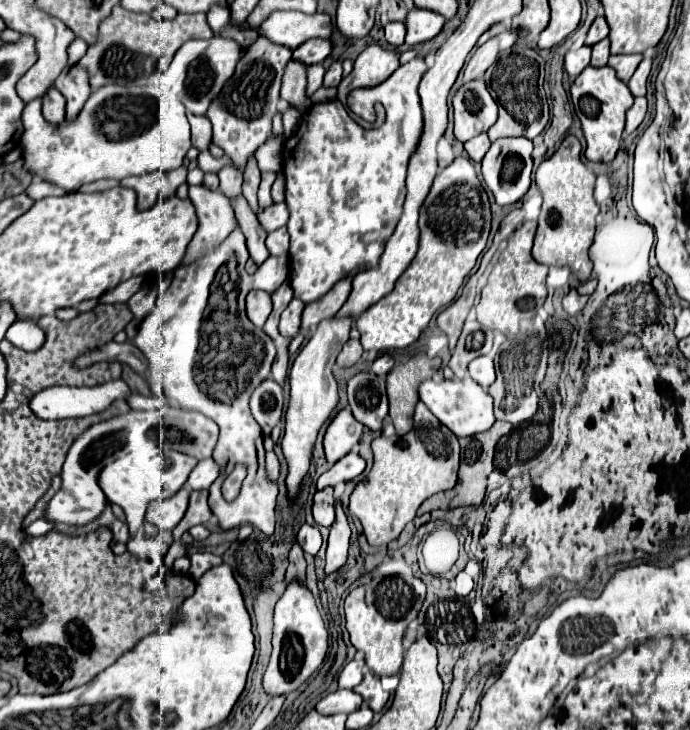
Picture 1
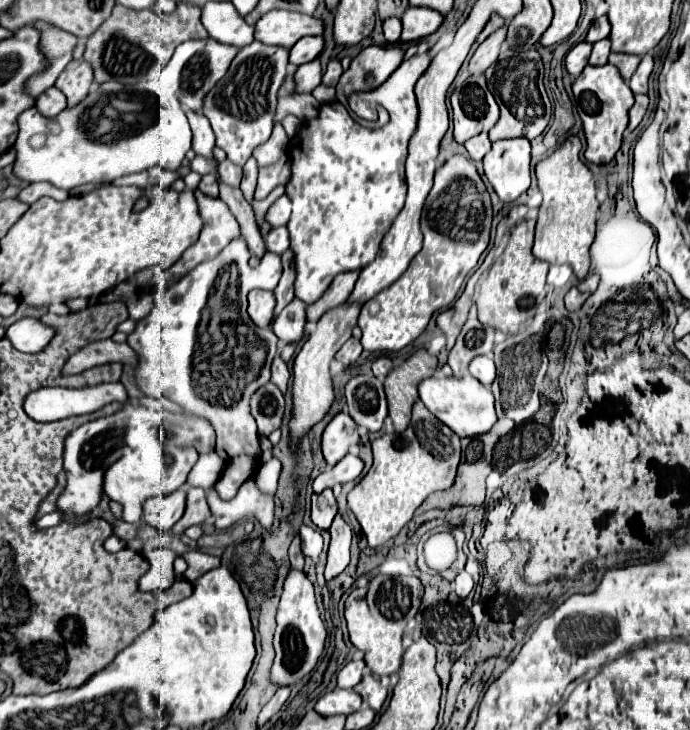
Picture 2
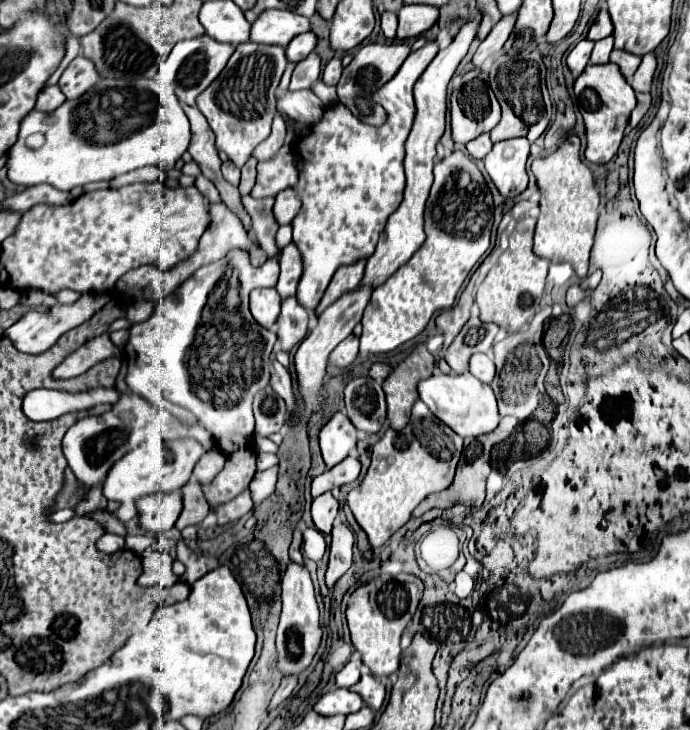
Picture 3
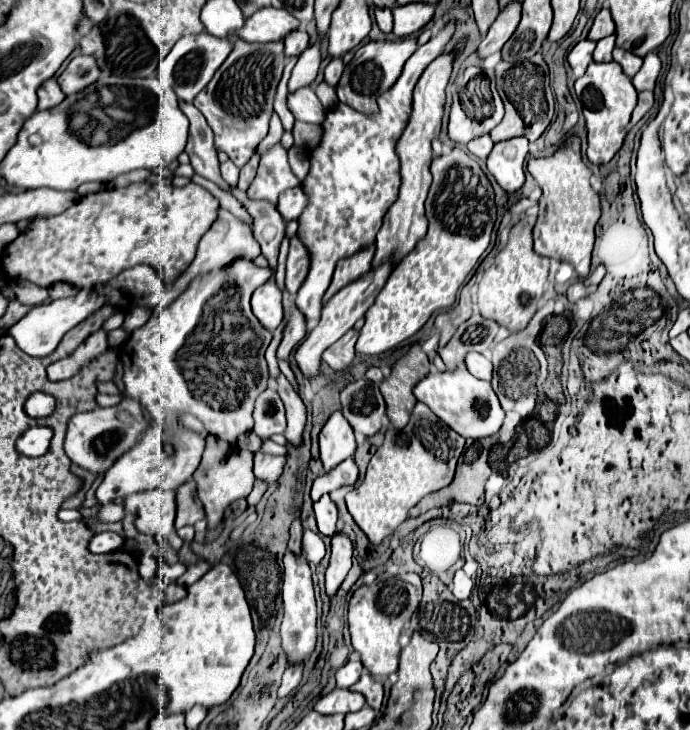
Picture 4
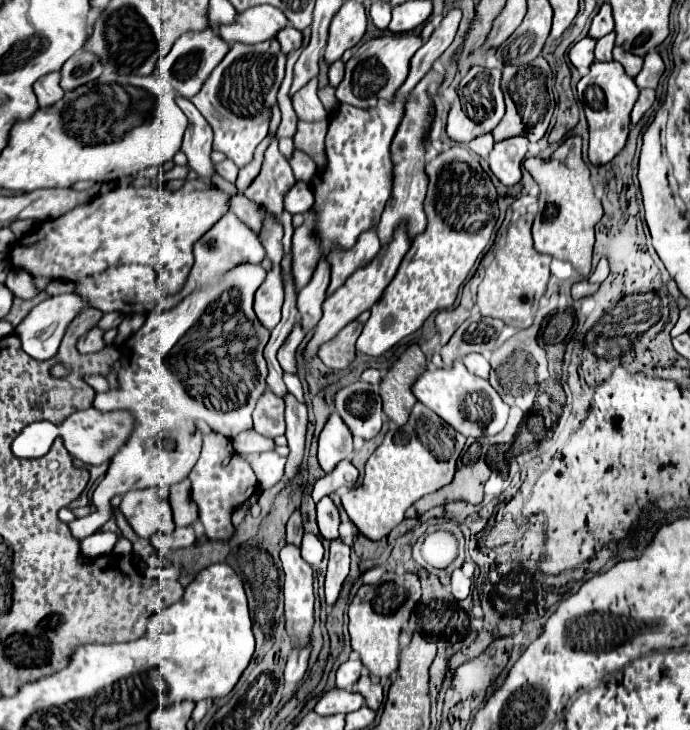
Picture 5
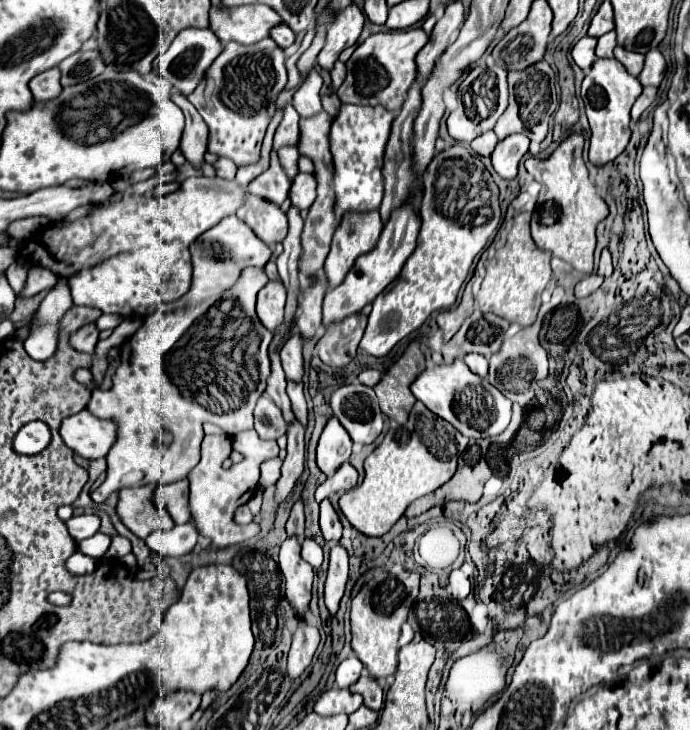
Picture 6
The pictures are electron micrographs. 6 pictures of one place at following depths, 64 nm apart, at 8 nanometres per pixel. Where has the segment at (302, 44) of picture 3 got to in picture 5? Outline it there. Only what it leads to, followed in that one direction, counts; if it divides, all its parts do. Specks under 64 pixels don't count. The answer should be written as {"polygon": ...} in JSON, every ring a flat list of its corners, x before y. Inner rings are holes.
{"polygon":[[288,26,288,28,280,30,276,38,278,38,278,42,280,42,280,46,282,46,282,52,284,52,284,54,288,54,288,52,292,52,292,50,302,48,302,32,300,32,300,30,296,30,296,28,292,28,292,26]]}

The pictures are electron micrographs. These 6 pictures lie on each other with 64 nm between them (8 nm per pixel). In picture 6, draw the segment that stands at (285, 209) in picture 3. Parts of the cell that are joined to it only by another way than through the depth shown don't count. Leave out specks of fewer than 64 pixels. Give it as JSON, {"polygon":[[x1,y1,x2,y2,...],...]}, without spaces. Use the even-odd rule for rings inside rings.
{"polygon":[[298,174,290,188,290,202,300,210,308,210,316,198,316,180,312,174]]}

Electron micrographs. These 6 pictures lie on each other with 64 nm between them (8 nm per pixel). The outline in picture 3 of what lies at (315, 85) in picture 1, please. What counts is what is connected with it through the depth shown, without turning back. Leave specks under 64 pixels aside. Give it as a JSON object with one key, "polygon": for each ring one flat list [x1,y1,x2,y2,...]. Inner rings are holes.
{"polygon":[[310,54,306,60,298,62,290,80,290,90,308,90,320,78,320,58]]}

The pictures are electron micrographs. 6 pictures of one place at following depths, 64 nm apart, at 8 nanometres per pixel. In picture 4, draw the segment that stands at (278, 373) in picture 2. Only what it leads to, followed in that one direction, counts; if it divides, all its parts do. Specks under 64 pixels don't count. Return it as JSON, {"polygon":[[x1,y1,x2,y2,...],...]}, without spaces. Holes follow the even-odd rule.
{"polygon":[[280,374,276,378,276,390,278,390,278,394,280,394,280,398,286,406,286,420,288,420,286,438,294,446,298,446,302,442,302,430,304,430,304,424,306,424,306,406,284,374]]}

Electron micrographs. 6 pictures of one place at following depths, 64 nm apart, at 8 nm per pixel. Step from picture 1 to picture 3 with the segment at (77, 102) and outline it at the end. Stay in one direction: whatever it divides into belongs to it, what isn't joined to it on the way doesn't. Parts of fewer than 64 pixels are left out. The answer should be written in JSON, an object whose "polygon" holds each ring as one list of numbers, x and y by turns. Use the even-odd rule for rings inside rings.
{"polygon":[[76,56,60,76,58,86,68,100,74,100,80,98,84,92,88,92,88,88,92,88,96,82,98,82,98,72,94,64,84,56]]}

